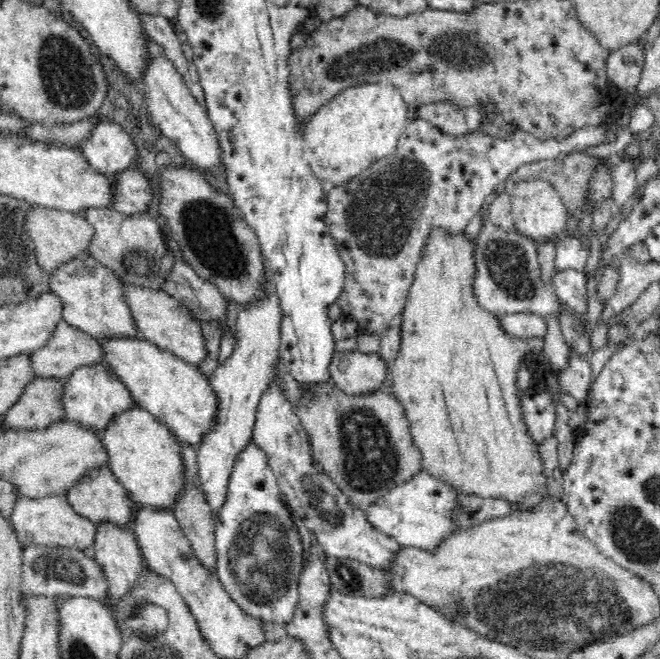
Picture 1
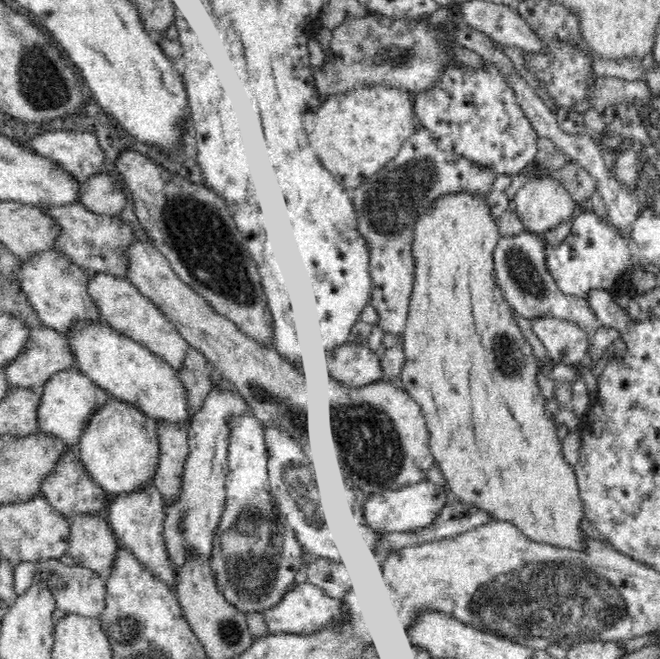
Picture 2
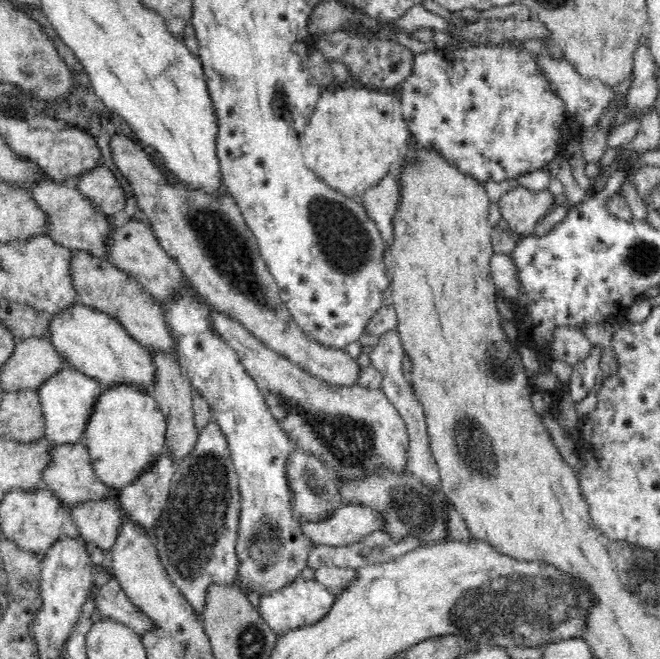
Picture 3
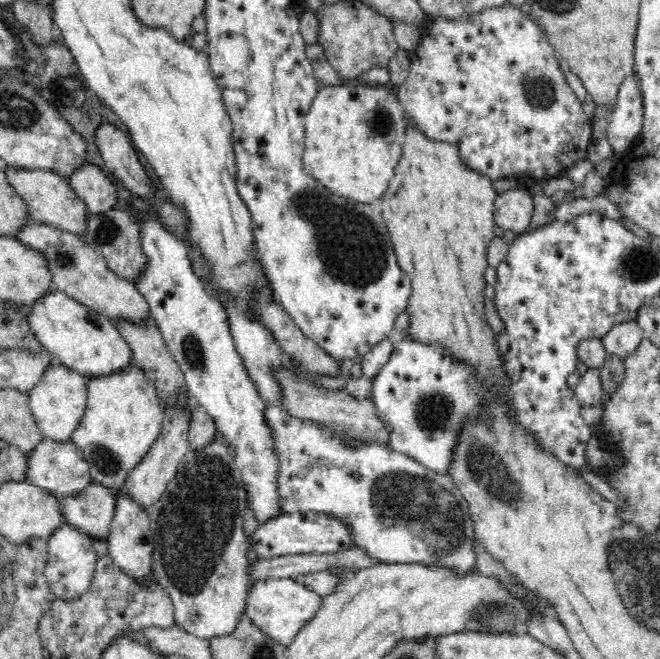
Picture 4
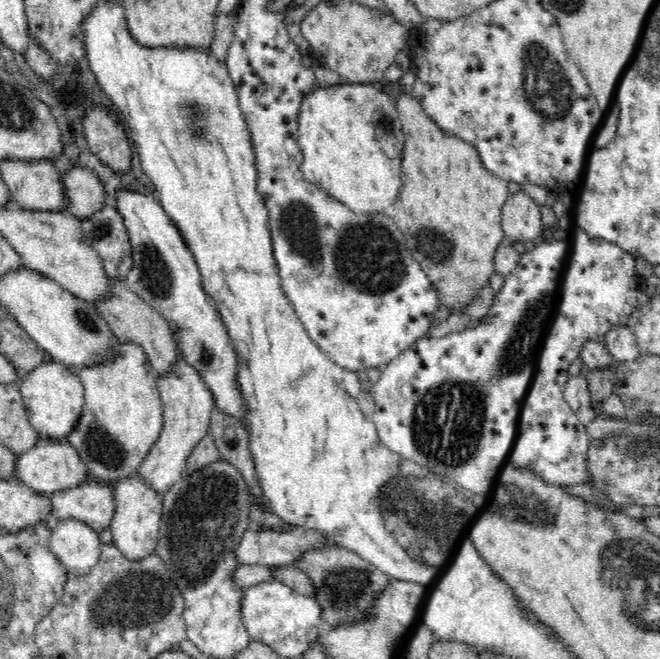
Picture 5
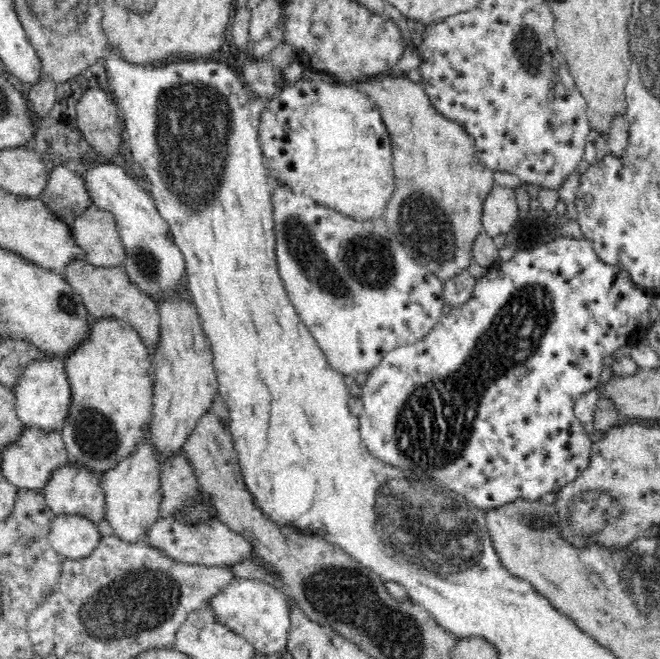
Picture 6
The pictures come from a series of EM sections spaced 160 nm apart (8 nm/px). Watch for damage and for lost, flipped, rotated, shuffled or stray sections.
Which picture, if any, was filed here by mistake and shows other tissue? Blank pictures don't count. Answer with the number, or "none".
none

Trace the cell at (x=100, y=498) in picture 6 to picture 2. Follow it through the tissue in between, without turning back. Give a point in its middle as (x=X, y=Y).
(x=94, y=547)

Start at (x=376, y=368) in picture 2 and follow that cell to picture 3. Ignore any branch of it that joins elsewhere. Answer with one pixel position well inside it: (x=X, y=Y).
(x=207, y=234)

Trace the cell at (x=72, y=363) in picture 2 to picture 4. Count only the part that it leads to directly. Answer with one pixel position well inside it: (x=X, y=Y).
(x=19, y=369)

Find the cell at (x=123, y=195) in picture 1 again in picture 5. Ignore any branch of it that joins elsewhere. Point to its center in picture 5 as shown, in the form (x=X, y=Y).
(x=87, y=194)

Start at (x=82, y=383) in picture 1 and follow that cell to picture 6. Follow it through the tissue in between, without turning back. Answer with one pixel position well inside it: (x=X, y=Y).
(x=42, y=397)

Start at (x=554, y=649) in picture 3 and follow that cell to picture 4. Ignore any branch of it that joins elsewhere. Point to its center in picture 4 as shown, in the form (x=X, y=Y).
(x=477, y=651)

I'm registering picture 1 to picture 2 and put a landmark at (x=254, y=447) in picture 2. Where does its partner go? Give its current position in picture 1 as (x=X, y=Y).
(x=263, y=444)

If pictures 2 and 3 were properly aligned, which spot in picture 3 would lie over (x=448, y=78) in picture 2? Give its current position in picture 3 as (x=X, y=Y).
(x=439, y=81)

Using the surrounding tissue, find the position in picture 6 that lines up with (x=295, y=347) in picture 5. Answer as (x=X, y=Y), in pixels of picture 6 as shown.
(x=287, y=344)

